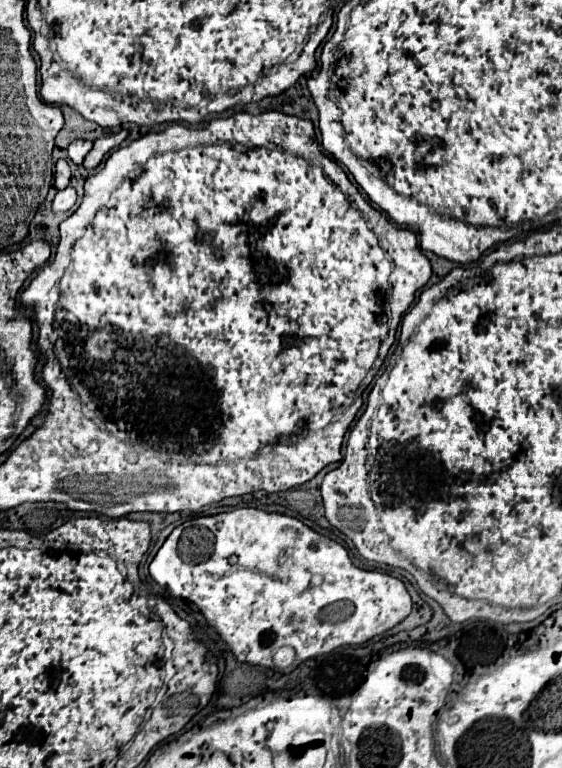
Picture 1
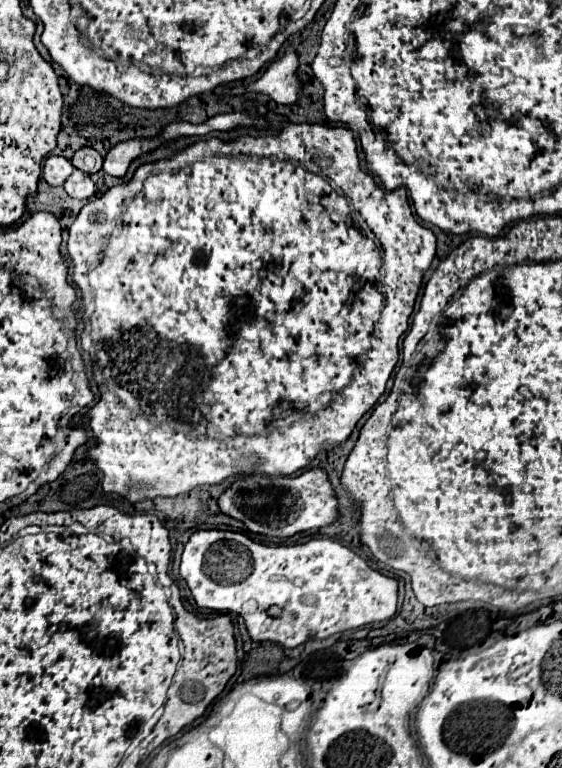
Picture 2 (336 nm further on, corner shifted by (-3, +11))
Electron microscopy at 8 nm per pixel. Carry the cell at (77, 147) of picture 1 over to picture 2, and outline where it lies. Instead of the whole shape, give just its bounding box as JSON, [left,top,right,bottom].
[71,147,103,175]

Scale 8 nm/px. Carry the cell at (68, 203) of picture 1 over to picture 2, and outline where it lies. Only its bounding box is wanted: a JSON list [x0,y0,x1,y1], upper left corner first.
[63,171,95,199]

